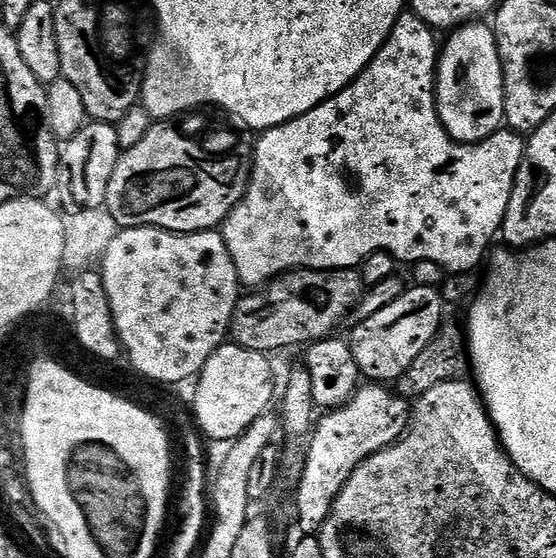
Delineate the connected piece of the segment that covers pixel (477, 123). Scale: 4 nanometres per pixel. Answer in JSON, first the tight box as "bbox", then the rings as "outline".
{"bbox":[435,20,505,144],"outline":[[[477,20],[470,22],[466,26],[458,26],[455,30],[447,35],[448,43],[443,43],[440,60],[435,69],[436,71],[436,111],[440,113],[442,124],[446,128],[446,132],[456,142],[471,144],[474,142],[484,142],[490,135],[495,134],[497,130],[505,125],[504,121],[504,69],[500,63],[500,53],[498,52],[498,44],[496,43],[496,31],[491,25],[483,26],[483,21]]]}

